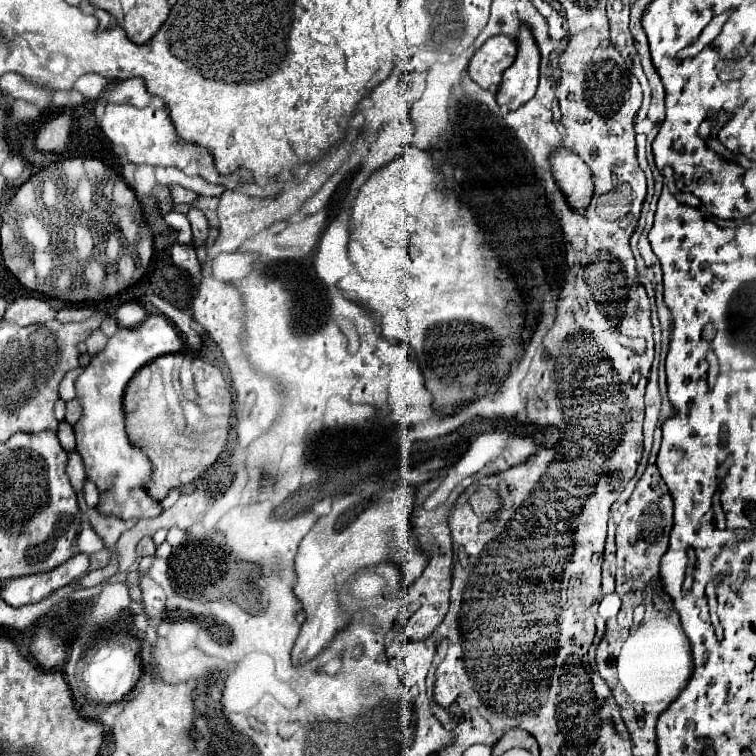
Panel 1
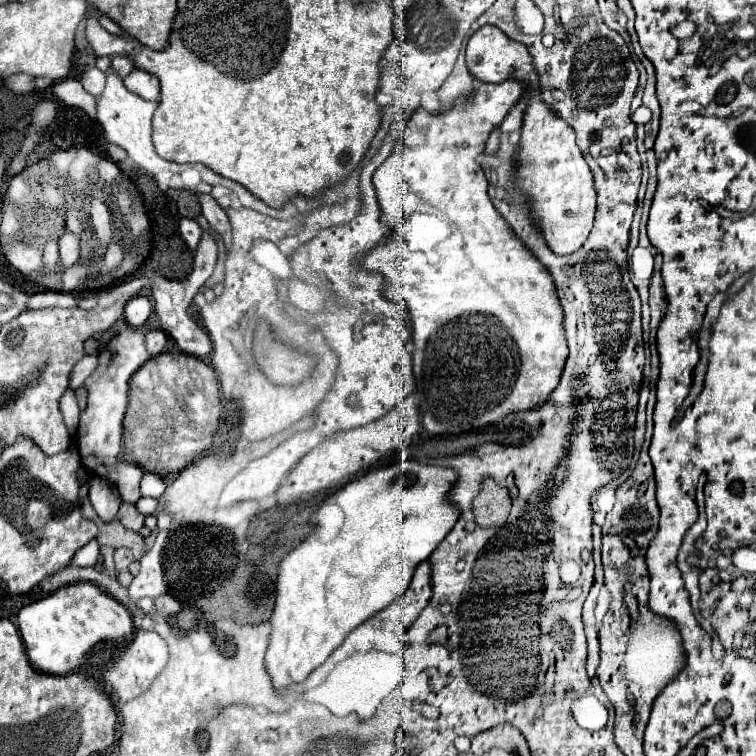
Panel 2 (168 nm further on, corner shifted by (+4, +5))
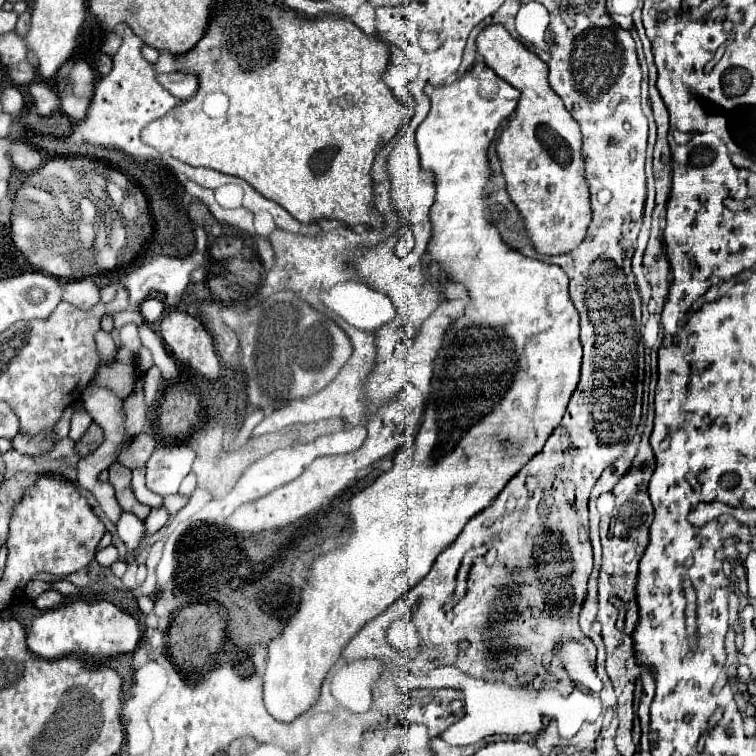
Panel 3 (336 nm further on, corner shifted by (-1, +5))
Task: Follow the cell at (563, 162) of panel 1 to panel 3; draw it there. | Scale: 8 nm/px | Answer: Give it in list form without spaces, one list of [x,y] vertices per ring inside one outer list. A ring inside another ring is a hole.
[[[486,26],[476,38],[476,54],[496,76],[521,92],[518,106],[500,134],[496,152],[510,200],[518,206],[526,222],[526,234],[542,254],[572,252],[582,244],[592,222],[580,126],[550,88],[546,64],[522,42],[514,40],[506,28]]]

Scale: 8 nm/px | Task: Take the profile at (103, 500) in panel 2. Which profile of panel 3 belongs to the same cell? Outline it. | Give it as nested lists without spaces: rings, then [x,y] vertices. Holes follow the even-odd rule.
[[[122,512],[116,522],[116,532],[118,532],[120,540],[128,546],[126,562],[134,562],[134,552],[140,548],[140,540],[144,536],[144,522],[134,518],[130,512]]]

